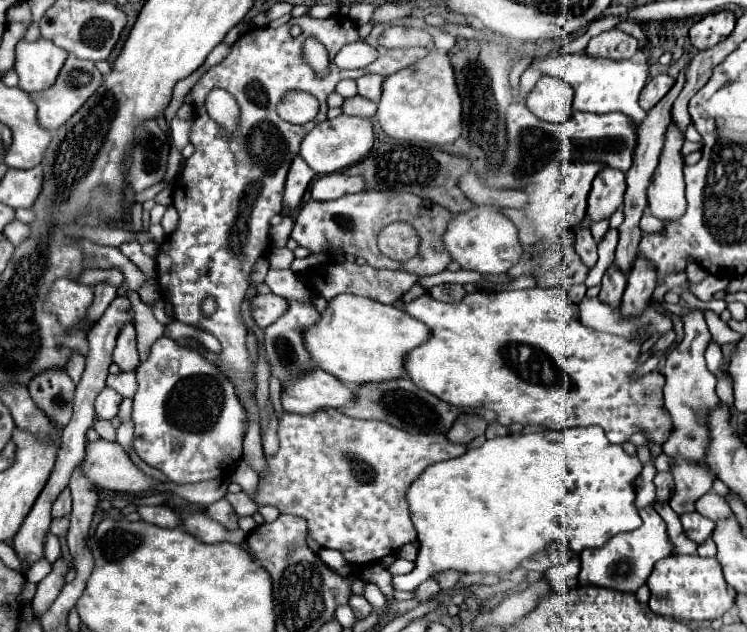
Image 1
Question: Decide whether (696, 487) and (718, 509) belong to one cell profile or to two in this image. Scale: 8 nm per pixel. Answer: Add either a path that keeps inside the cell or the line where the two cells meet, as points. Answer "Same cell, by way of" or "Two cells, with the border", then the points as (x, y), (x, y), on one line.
Two cells, with the border (696, 510), (696, 502), (701, 497), (703, 497), (705, 493), (711, 492), (712, 490)

